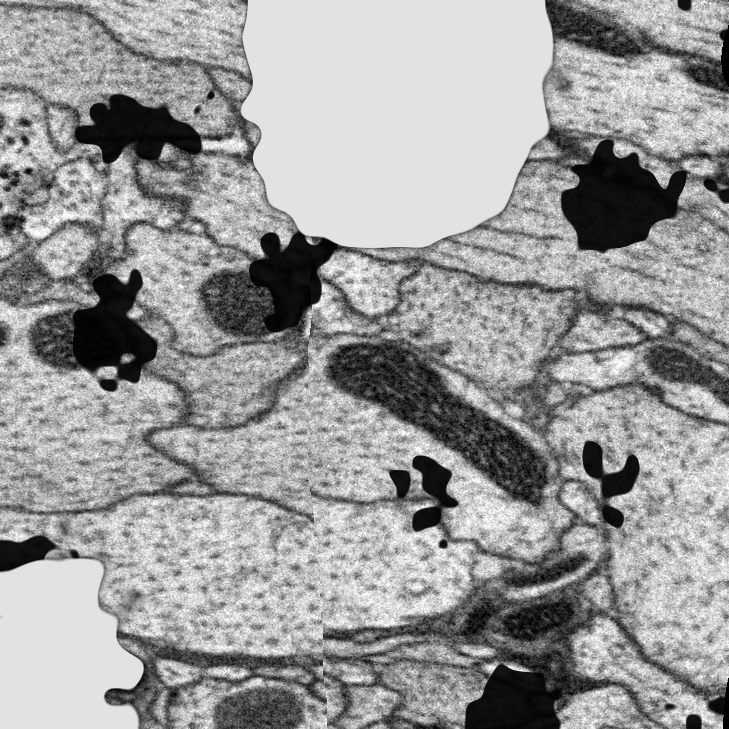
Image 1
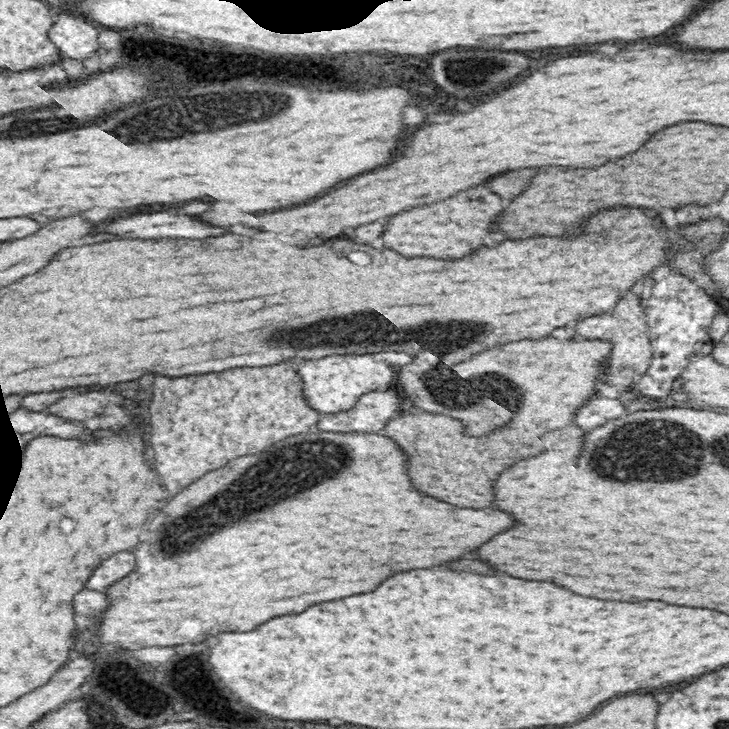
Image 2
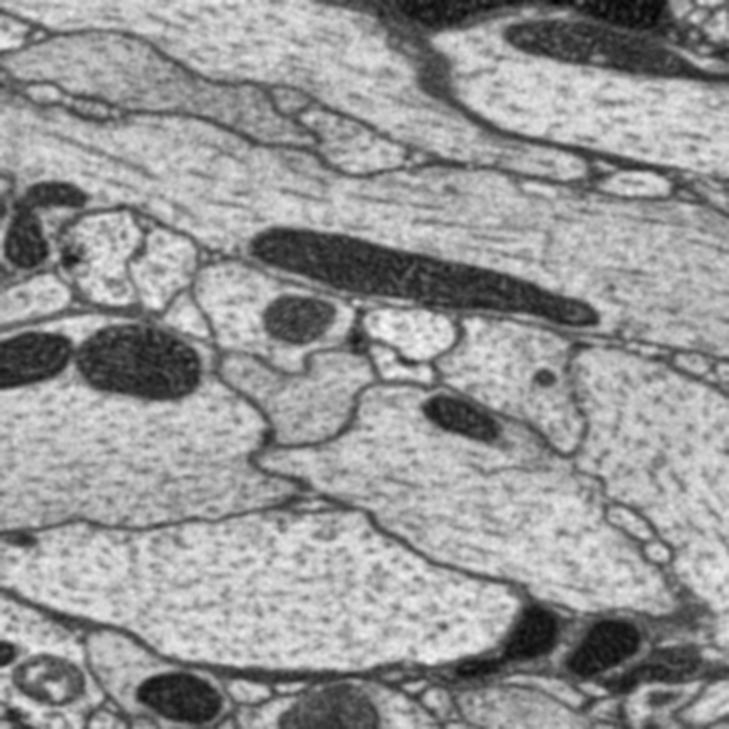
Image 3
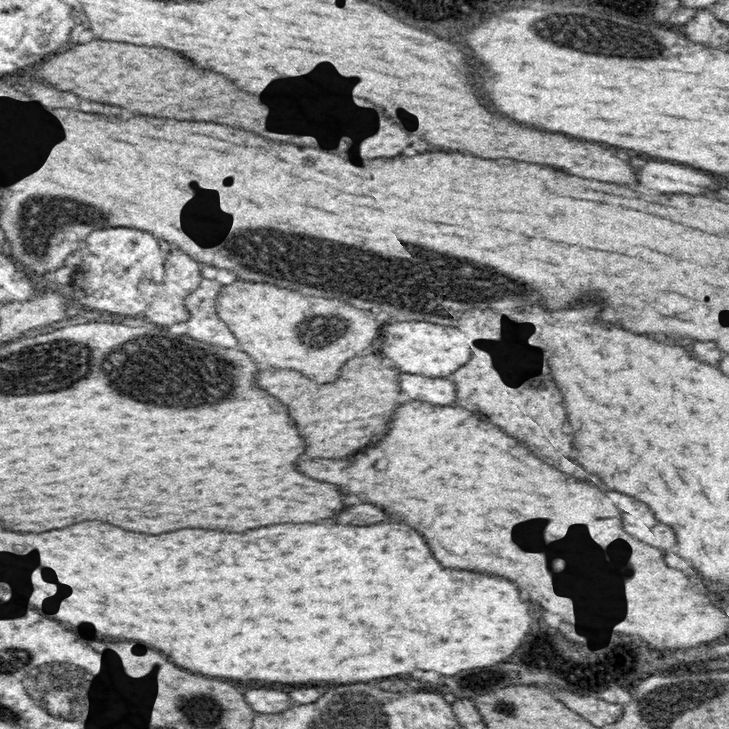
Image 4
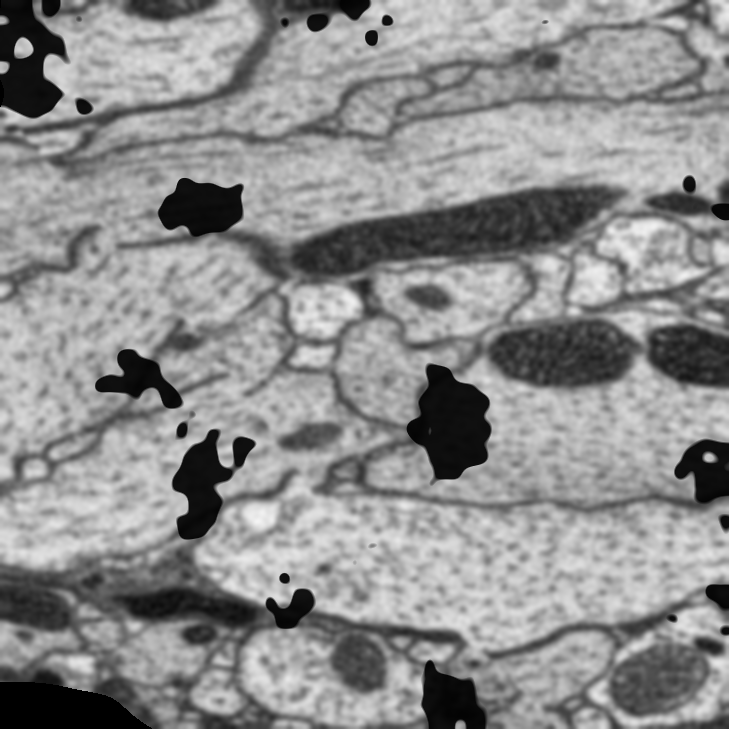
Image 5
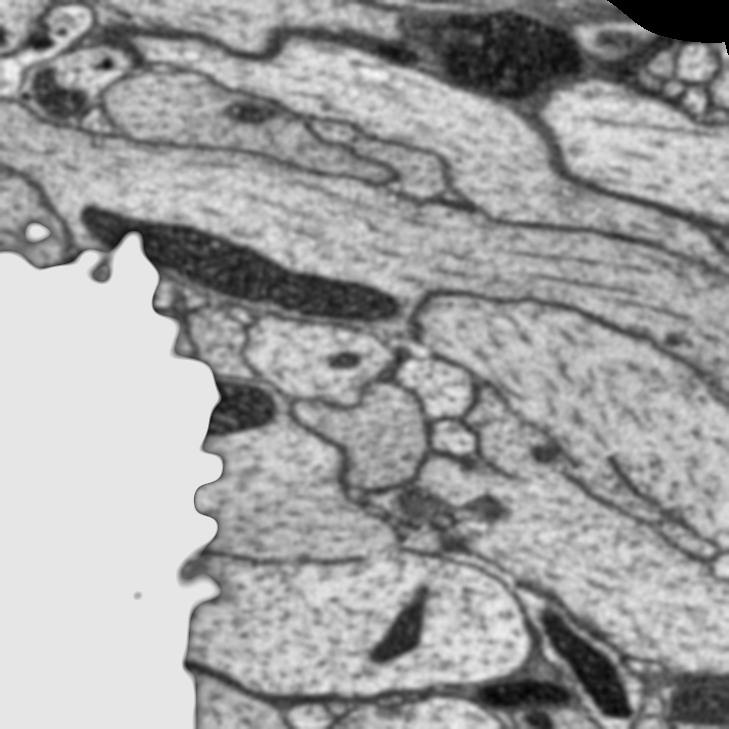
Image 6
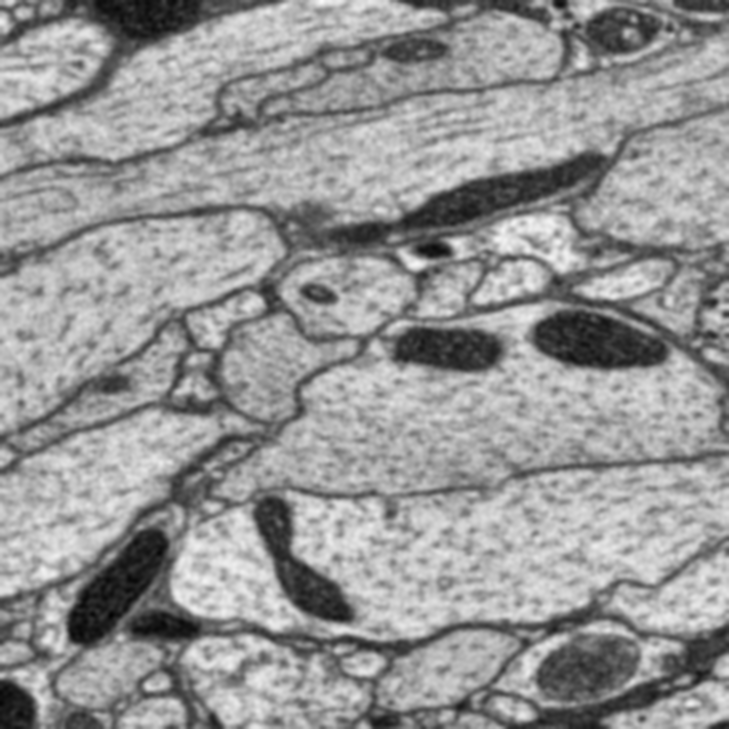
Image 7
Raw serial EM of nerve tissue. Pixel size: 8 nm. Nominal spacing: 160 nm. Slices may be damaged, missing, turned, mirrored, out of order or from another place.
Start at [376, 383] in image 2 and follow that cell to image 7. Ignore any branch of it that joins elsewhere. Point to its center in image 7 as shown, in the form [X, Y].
[208, 326]

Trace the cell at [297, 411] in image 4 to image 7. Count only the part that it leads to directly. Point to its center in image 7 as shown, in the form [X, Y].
[266, 360]

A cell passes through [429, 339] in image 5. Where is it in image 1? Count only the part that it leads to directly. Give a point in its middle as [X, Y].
[211, 296]

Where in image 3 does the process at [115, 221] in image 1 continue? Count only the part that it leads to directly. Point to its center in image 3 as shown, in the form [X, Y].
[168, 263]

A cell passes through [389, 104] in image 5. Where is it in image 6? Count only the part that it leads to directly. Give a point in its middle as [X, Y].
[423, 176]

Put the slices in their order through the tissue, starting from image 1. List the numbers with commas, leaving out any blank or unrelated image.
1, 2, 3, 4, 5, 6, 7

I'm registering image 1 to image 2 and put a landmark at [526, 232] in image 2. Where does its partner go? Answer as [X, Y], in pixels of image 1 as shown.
[235, 134]

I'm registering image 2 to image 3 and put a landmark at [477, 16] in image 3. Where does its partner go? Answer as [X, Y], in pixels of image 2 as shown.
[307, 89]

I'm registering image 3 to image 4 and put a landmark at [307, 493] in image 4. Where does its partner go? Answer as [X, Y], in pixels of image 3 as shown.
[299, 482]

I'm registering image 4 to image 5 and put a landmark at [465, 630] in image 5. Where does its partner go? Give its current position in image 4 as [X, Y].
[270, 659]

